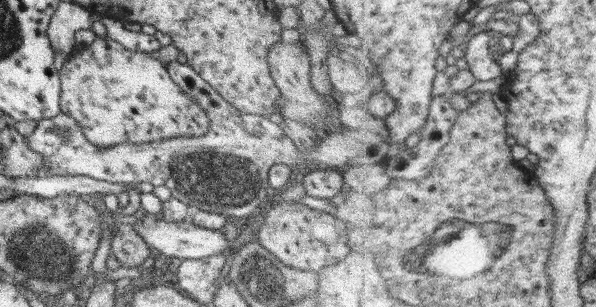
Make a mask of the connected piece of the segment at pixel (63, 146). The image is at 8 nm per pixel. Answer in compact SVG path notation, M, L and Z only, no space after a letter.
M173 61L165 69L179 90L206 114L210 121L206 133L192 137L174 136L140 145L122 142L109 148L99 148L89 143L76 122L59 112L52 118L36 122L27 136L27 146L41 155L52 176L87 175L113 183L138 184L146 181L153 186L164 185L164 189L170 190L170 198L179 198L181 202L223 214L228 219L250 215L256 205L265 203L264 190L269 187L267 169L271 165L309 166L313 163L313 167L332 169L334 165L349 160L344 137L337 131L321 135L320 142L309 150L298 150L292 138L284 133L282 125L236 110L187 63Z

